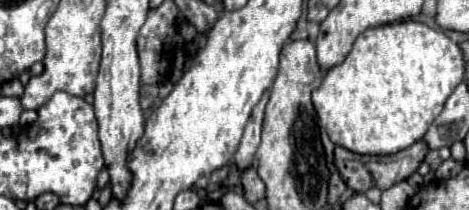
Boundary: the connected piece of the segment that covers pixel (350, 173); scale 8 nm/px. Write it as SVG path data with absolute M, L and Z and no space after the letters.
M417 141L413 143L411 147L395 153L395 155L385 155L385 157L377 157L377 155L357 155L357 153L351 153L343 147L335 147L335 165L343 177L343 181L347 183L347 187L351 187L353 191L357 193L365 193L367 189L371 187L377 187L381 191L393 187L395 183L407 179L411 173L417 171L417 167L423 163L425 155L429 151L425 151L425 141Z

